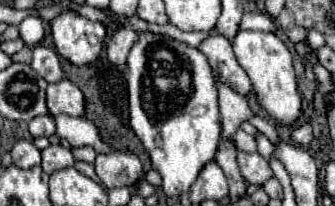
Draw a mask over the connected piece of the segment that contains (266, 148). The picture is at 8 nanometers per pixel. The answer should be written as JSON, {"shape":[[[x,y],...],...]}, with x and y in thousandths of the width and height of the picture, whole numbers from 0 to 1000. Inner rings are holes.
{"shape":[[[770,650],[764,660],[764,699],[770,699],[770,748],[782,748],[794,777],[806,777],[812,728],[818,728],[818,709],[806,699],[806,680],[788,650]]]}

